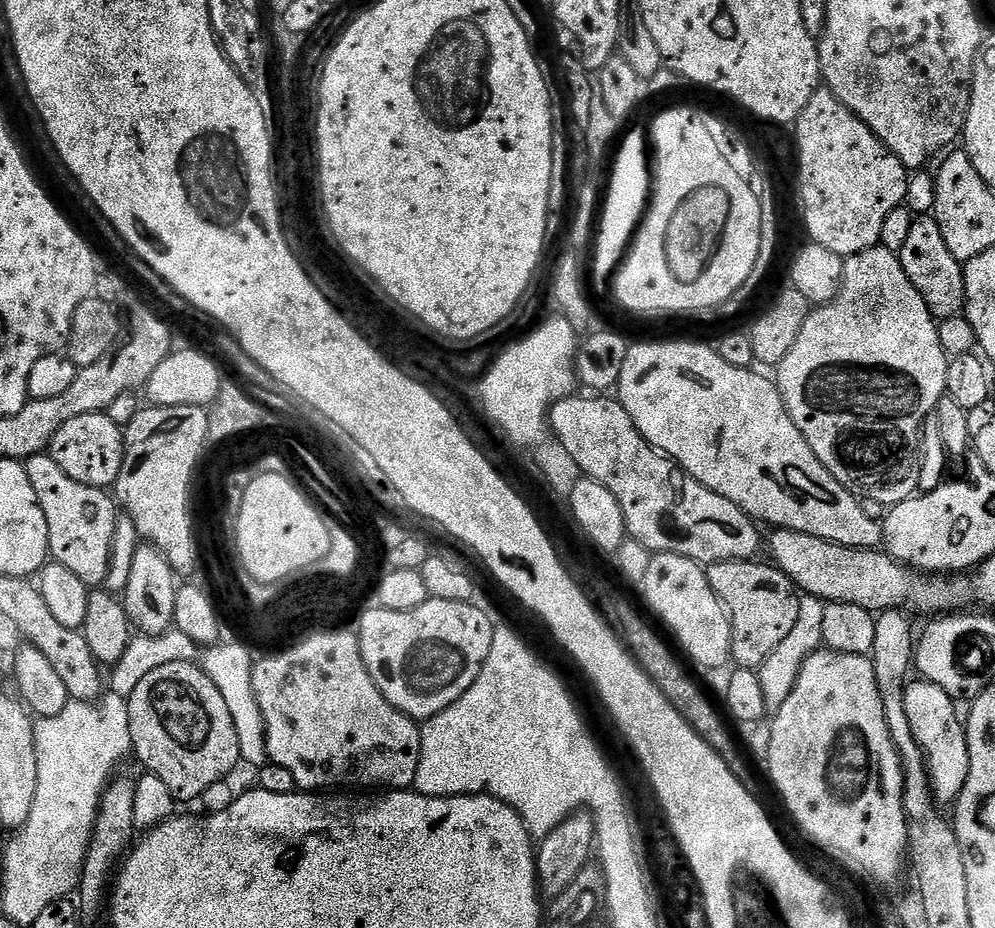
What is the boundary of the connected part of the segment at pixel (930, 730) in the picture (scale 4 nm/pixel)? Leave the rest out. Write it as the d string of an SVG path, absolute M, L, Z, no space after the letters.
M923 678L913 679L905 687L906 714L910 718L910 730L918 738L918 746L928 763L928 777L932 780L932 795L941 805L951 805L962 794L966 778L970 774L970 750L966 726L958 722L957 701L942 686Z

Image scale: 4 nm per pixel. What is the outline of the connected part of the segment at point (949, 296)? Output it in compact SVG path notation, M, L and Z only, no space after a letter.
M920 214L913 219L910 235L898 255L902 262L902 270L906 270L906 278L910 278L914 290L922 294L926 306L937 321L949 320L963 313L966 294L964 264L958 258L954 258L954 254L950 254L946 241L942 239L942 230L935 215Z

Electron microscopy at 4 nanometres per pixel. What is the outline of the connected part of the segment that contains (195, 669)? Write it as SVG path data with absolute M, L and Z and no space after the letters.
M190 661L170 662L153 670L127 698L128 717L130 718L130 734L132 735L132 752L151 775L162 778L166 786L176 795L177 801L199 801L210 786L219 780L228 780L236 764L241 763L238 733L234 728L234 720L230 716L229 707L222 698L221 691L200 668L199 663Z

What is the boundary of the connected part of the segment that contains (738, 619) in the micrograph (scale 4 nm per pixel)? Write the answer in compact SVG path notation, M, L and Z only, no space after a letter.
M727 560L721 564L711 565L711 567L707 569L710 586L716 591L717 596L720 597L720 603L723 604L724 609L728 612L728 621L732 624L732 660L741 668L751 668L755 670L759 669L760 664L766 662L766 658L770 658L770 654L774 654L774 650L778 645L790 635L790 630L794 627L794 622L798 622L798 606L800 605L801 598L801 593L785 572L780 571L779 568L768 562L765 562L765 564L756 563L760 562L753 562L752 560Z

